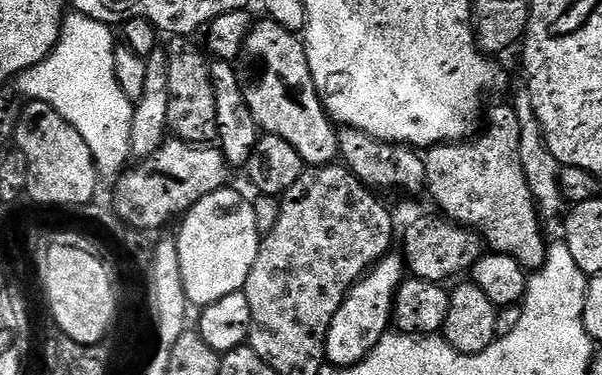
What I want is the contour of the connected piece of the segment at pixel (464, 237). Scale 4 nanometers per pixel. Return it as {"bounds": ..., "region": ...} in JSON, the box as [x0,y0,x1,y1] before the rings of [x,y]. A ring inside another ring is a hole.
{"bounds":[400,215,487,283],"region":[[[444,215],[437,217],[417,217],[405,229],[405,238],[400,238],[400,256],[405,262],[405,268],[410,274],[419,279],[449,283],[452,277],[460,273],[468,274],[475,263],[485,256],[487,246],[476,229],[460,225]]]}

